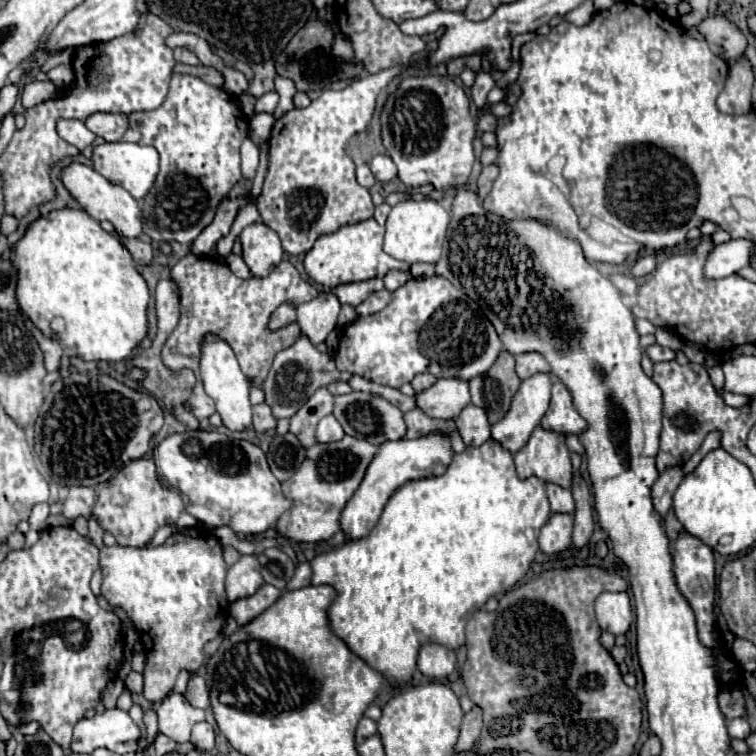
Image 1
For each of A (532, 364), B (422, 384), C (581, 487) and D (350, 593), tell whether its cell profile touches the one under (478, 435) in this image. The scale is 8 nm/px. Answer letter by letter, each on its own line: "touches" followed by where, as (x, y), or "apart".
A: apart
B: apart
C: apart
D: touches (479, 445)

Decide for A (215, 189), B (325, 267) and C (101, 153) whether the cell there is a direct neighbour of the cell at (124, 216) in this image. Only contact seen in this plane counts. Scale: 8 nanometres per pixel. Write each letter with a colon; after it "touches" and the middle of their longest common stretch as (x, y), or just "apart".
A: touches (142, 218)
B: apart
C: touches (116, 183)

